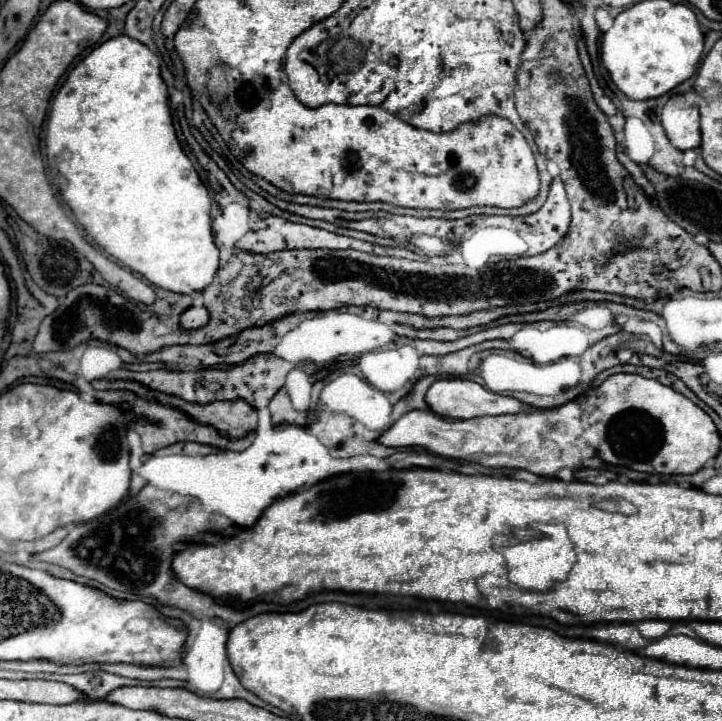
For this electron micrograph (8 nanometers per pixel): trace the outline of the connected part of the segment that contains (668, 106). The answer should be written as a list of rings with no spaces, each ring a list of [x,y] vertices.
[[[695,93],[673,95],[663,107],[661,125],[663,125],[669,141],[677,149],[681,149],[681,151],[697,149],[701,145],[697,95]]]

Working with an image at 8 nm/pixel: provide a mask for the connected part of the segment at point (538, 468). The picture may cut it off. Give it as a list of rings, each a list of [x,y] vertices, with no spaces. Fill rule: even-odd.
[[[543,409],[533,413],[477,417],[467,421],[447,421],[431,411],[411,411],[395,421],[379,441],[387,447],[423,447],[447,459],[479,463],[497,469],[525,469],[543,477],[555,477],[563,467],[579,471],[583,463],[595,457],[595,447],[583,439],[583,425],[561,409]]]

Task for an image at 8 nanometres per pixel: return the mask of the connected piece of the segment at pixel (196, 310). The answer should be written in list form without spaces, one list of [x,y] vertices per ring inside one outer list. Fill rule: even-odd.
[[[189,307],[180,317],[183,329],[199,329],[209,321],[209,313],[205,307]]]

